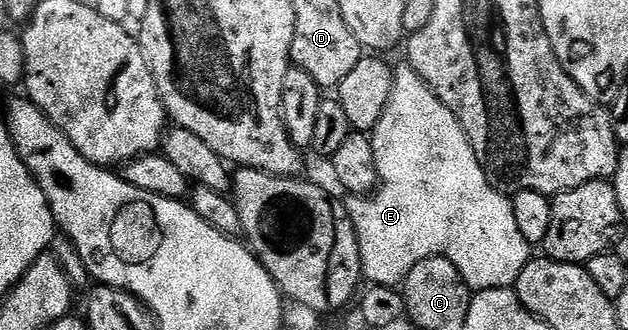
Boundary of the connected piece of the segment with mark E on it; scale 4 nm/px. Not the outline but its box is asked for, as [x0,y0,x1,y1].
[345,63,532,291]

